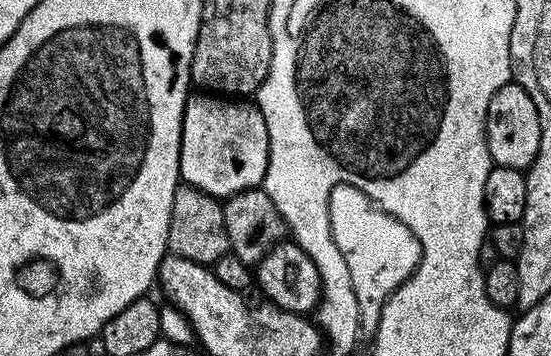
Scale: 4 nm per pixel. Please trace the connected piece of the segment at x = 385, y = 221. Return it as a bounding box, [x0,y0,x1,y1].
[328,182,422,331]

